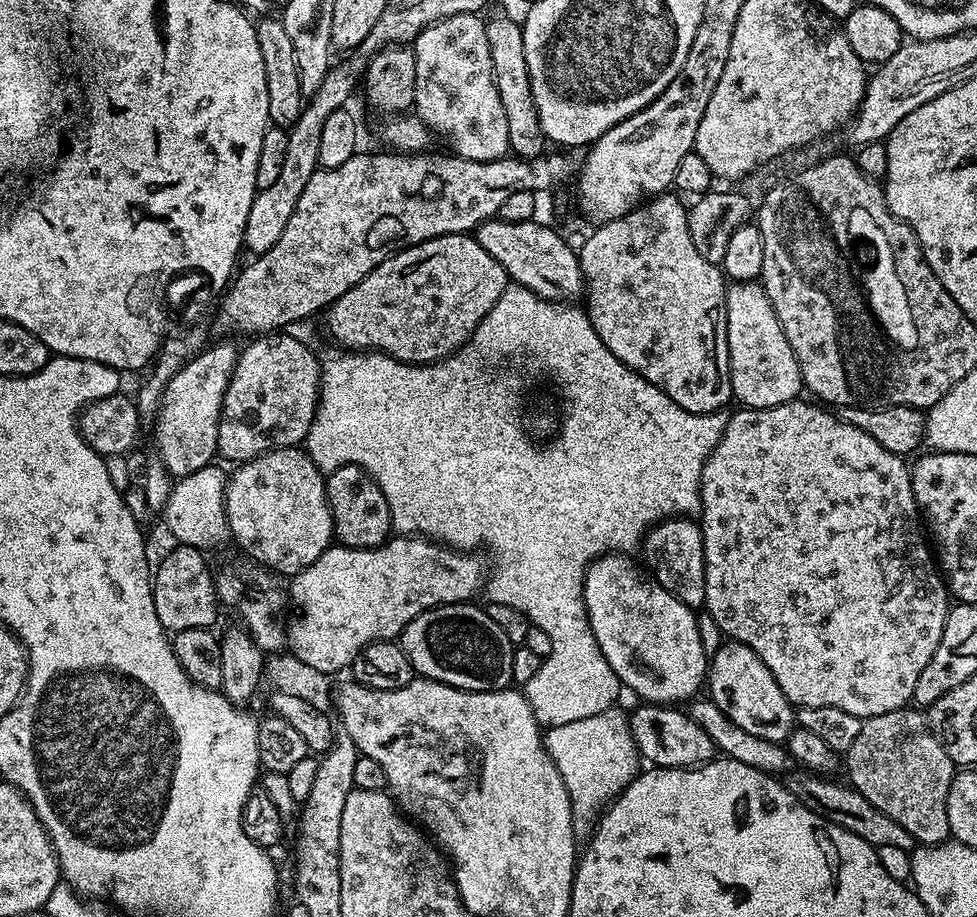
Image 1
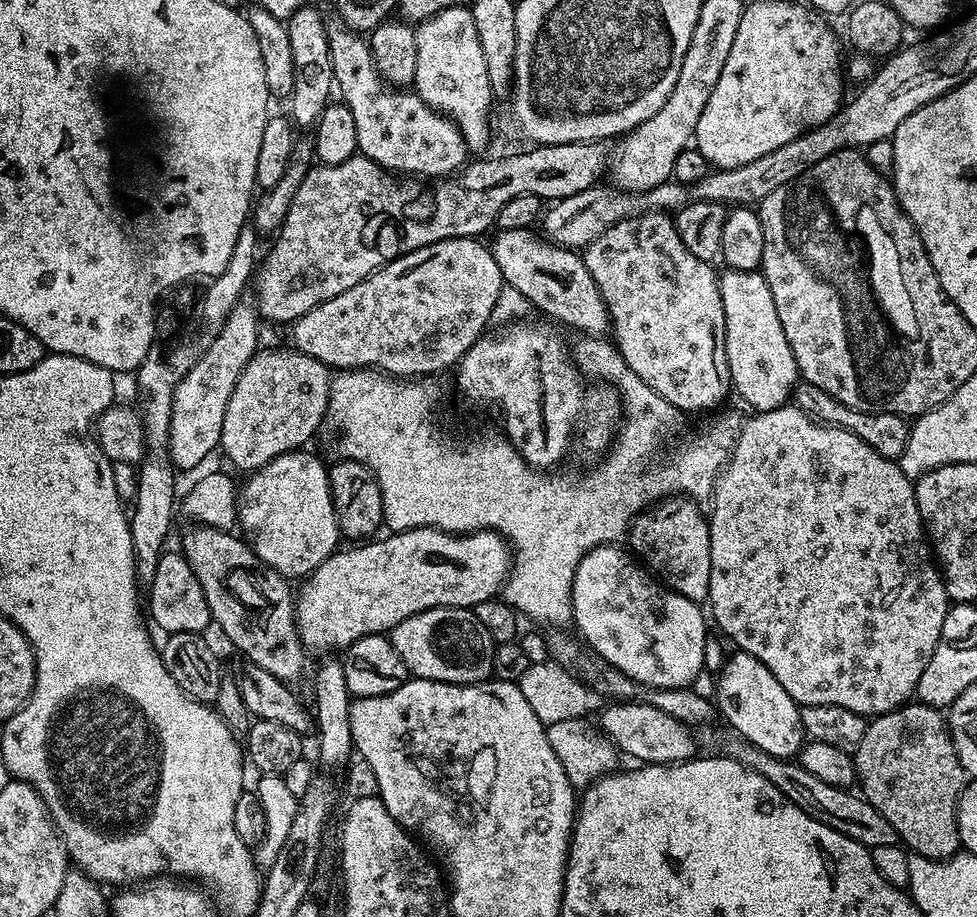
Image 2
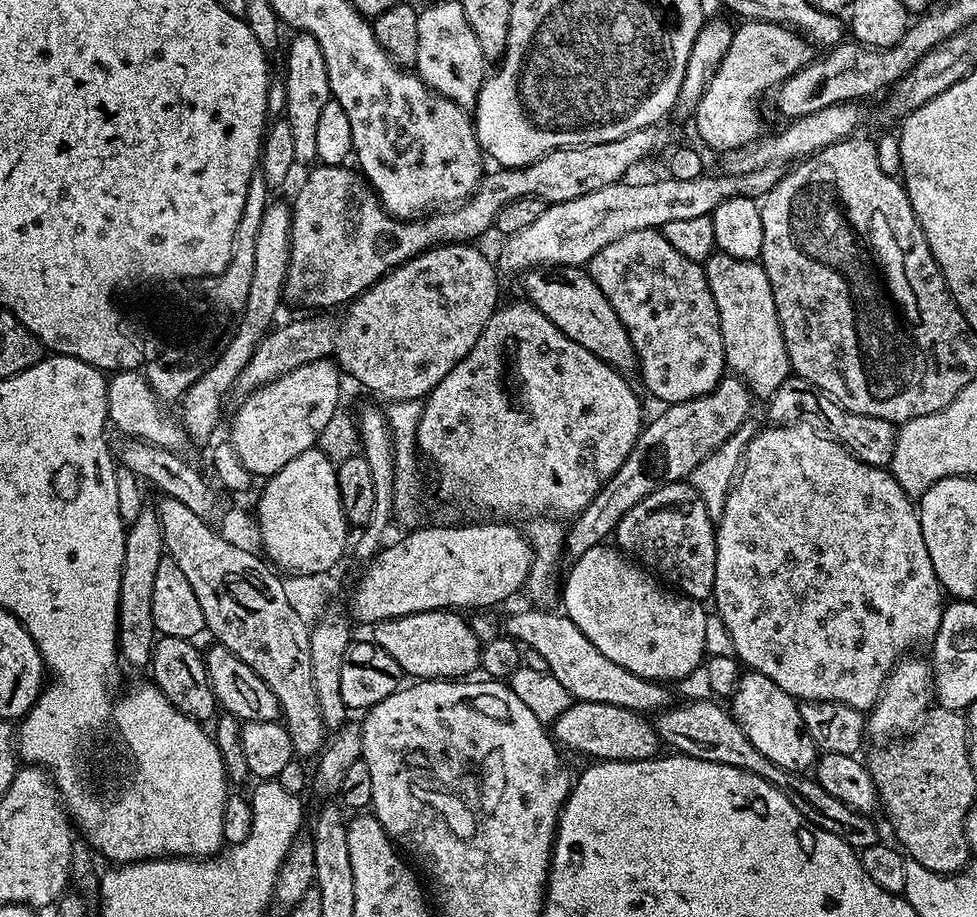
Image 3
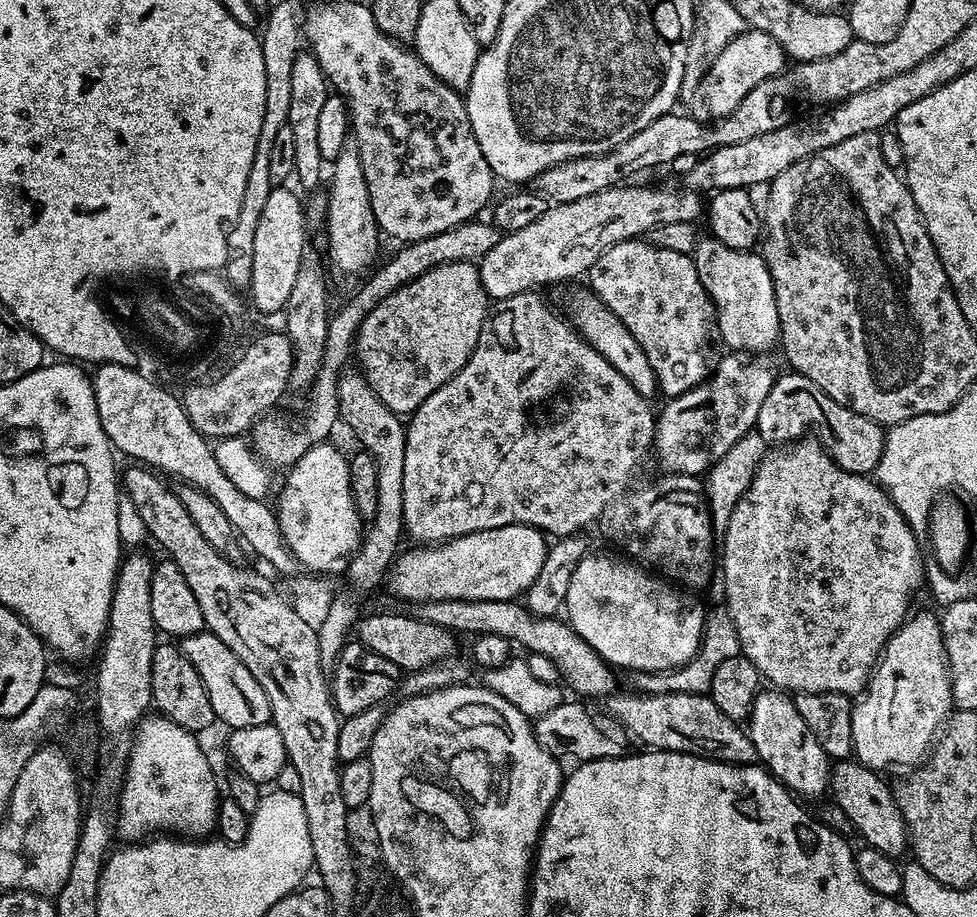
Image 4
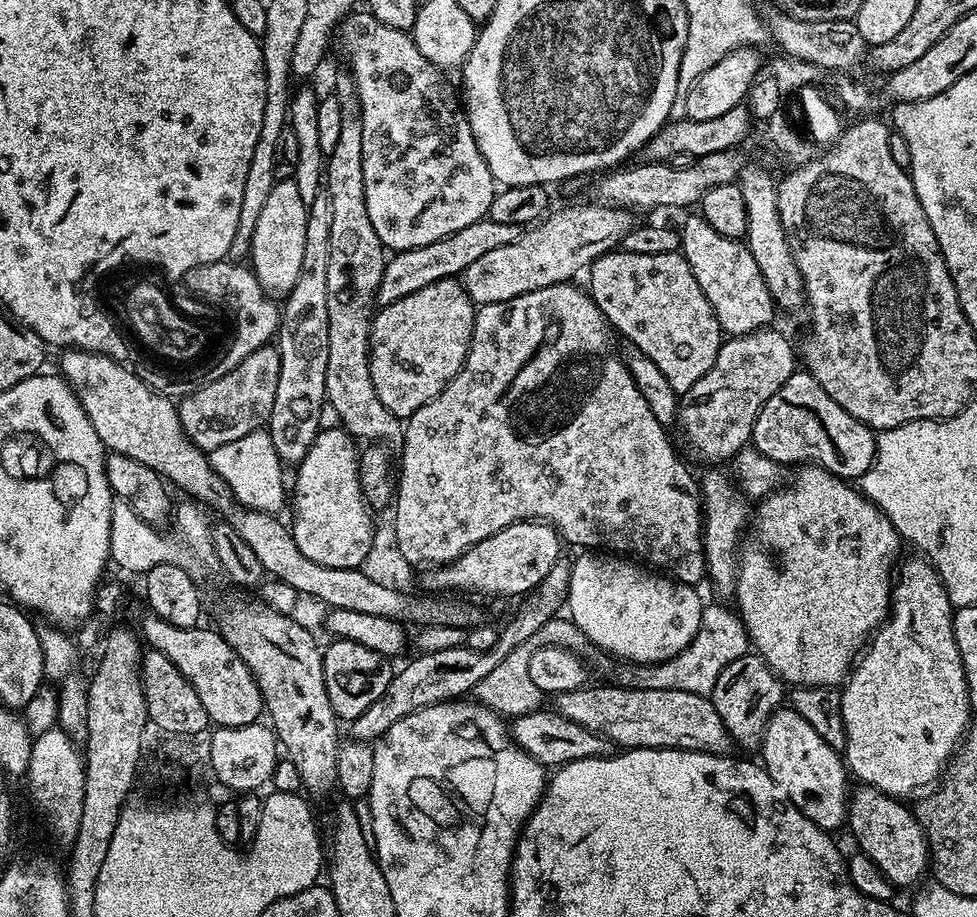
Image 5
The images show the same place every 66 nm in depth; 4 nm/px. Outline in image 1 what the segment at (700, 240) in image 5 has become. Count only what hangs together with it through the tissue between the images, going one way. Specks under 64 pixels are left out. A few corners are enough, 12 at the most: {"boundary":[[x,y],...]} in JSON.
{"boundary":[[732,282],[726,338],[745,408],[802,392],[798,358],[759,282]]}

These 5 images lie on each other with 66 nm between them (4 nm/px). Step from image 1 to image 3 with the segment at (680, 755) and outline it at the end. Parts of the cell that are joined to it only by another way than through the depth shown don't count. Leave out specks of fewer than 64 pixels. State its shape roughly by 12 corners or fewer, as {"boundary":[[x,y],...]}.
{"boundary":[[575,701],[551,725],[561,749],[597,761],[650,760],[647,715]]}

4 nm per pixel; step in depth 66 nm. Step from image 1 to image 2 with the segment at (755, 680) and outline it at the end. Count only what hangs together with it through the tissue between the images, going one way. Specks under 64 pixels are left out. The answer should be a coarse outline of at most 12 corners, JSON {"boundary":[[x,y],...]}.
{"boundary":[[750,654],[720,667],[715,703],[771,756],[806,742],[797,704]]}

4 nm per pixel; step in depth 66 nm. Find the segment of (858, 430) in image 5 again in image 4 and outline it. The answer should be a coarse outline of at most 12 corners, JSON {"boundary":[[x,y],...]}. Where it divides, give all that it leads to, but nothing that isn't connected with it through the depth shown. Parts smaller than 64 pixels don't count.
{"boundary":[[777,375],[755,431],[765,445],[819,440],[842,470],[875,473],[878,422],[810,378]]}

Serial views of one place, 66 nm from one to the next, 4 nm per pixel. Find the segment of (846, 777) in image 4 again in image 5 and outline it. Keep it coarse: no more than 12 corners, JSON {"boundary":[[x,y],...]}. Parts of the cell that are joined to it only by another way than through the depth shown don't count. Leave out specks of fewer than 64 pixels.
{"boundary":[[851,789],[847,831],[893,889],[929,871],[928,840],[903,799]]}

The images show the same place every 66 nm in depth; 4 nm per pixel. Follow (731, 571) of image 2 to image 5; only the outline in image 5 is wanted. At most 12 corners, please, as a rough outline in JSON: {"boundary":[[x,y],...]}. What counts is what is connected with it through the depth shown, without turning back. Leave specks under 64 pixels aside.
{"boundary":[[805,464],[755,505],[735,607],[788,686],[843,685],[900,535]]}

